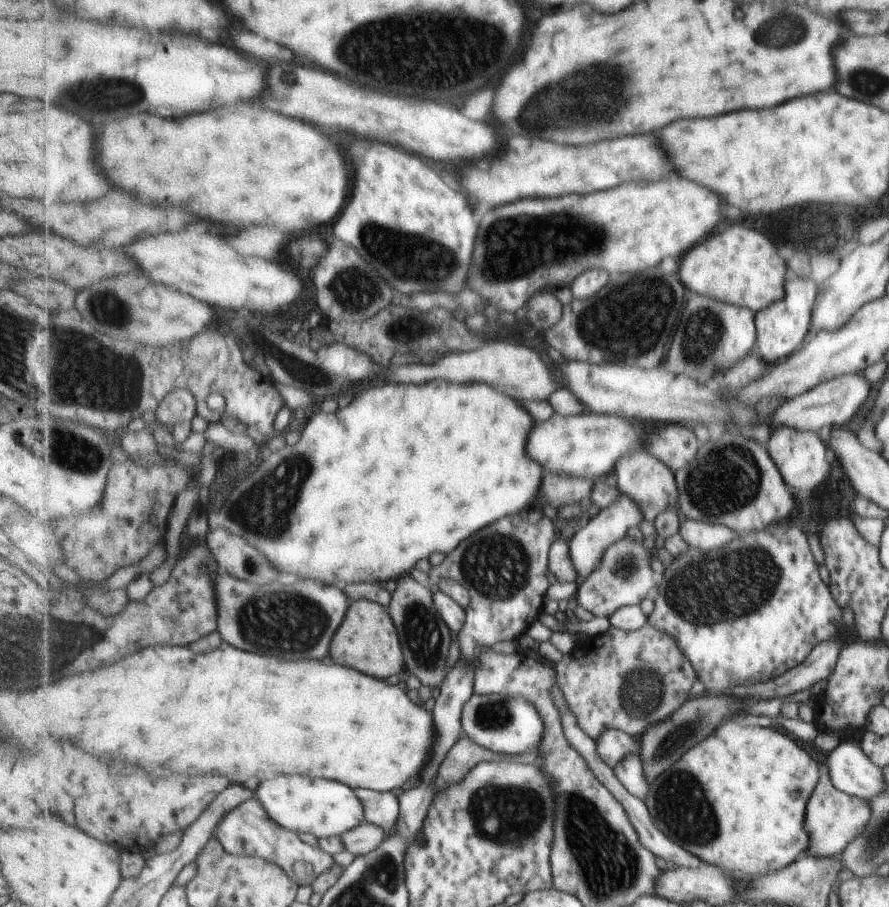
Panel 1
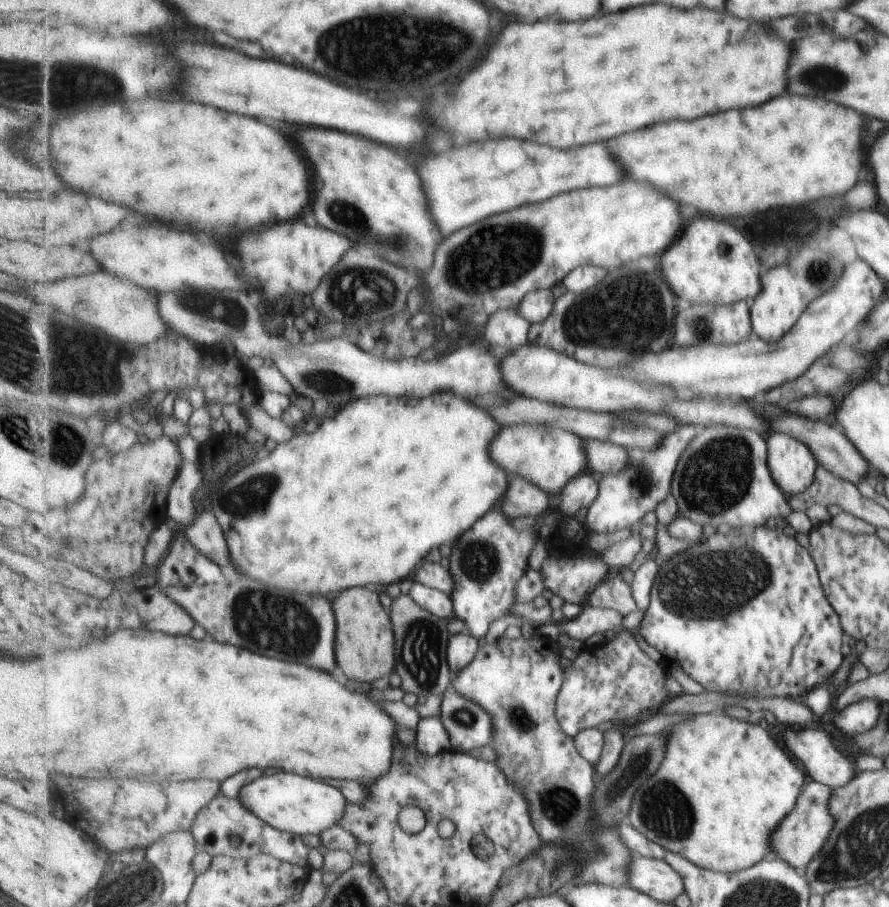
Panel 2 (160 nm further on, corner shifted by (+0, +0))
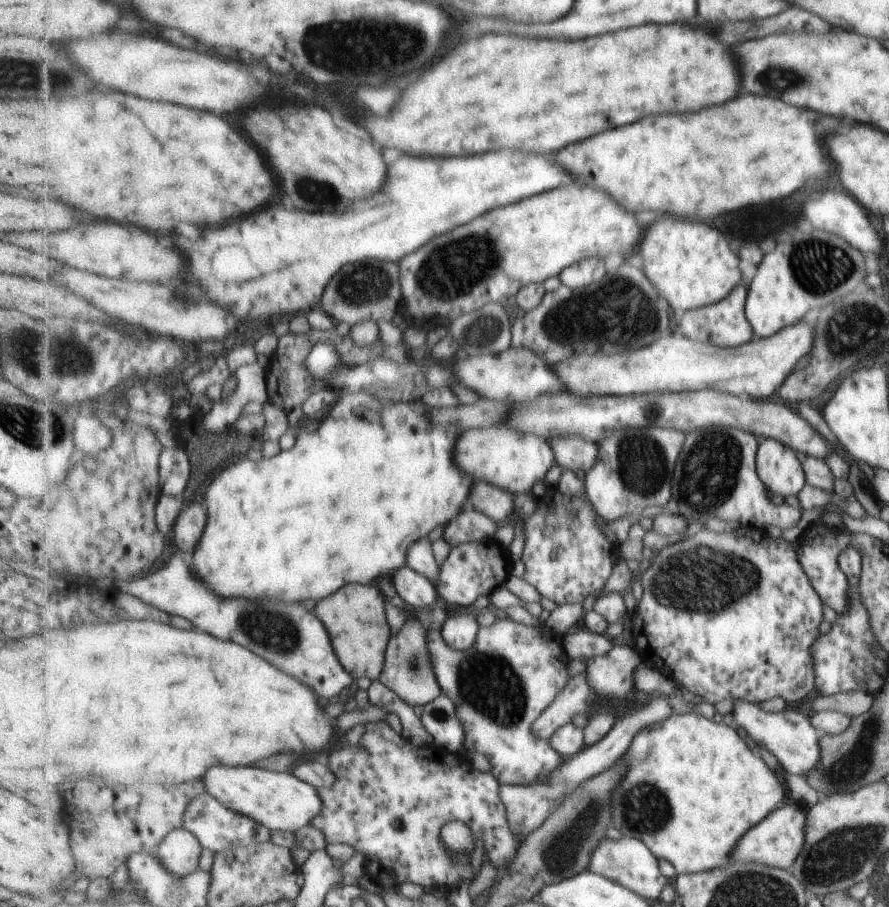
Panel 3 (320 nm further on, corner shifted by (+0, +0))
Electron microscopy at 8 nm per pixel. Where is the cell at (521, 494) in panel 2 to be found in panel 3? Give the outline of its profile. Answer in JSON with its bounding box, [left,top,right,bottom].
[467,481,513,524]

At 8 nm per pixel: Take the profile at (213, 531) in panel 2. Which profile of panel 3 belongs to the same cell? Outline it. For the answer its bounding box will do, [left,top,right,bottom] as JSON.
[172,502,207,556]

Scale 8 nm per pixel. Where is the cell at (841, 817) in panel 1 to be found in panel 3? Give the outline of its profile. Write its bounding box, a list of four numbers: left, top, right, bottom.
[728,804,805,870]

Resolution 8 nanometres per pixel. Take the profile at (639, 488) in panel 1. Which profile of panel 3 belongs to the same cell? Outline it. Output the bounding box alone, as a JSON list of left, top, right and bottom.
[550,437,598,472]

